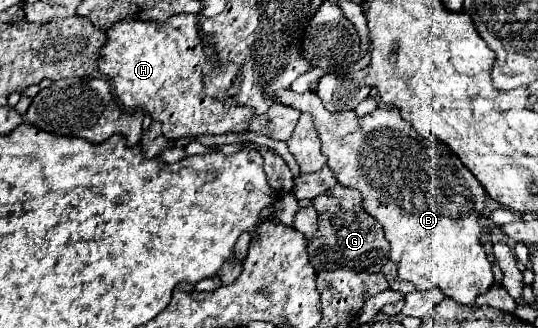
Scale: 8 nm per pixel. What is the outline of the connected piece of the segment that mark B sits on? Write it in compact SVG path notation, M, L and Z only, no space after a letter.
M281 90L273 94L275 102L293 106L301 112L309 112L315 118L321 150L327 156L327 166L335 172L335 178L363 194L363 208L381 222L385 238L391 244L391 262L399 264L399 278L415 284L417 290L439 288L447 298L459 304L473 306L475 298L489 292L493 286L491 262L481 246L481 214L487 194L479 180L461 164L447 144L437 138L425 138L405 122L397 108L377 108L375 112L357 118L355 112L329 112L315 92L291 92Z

